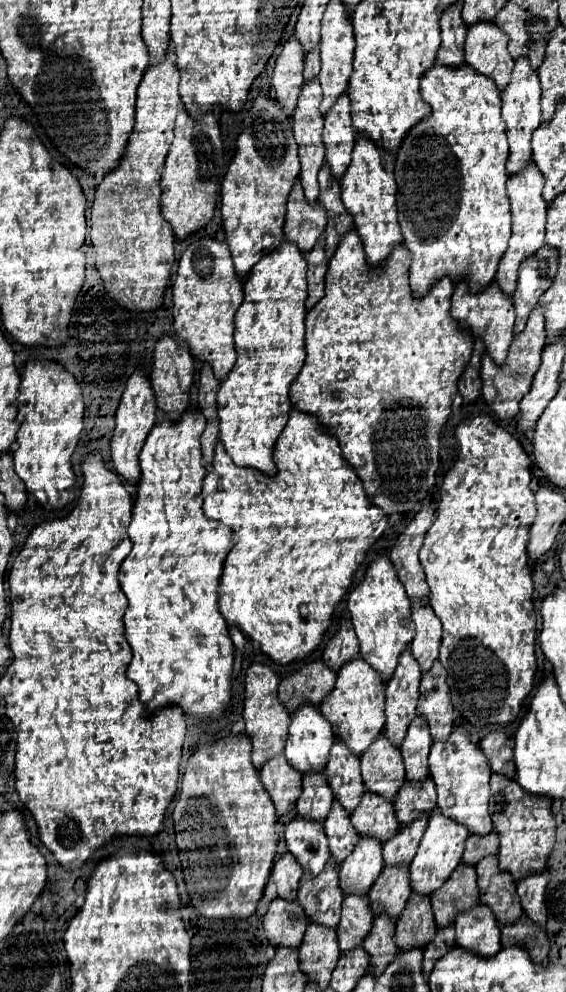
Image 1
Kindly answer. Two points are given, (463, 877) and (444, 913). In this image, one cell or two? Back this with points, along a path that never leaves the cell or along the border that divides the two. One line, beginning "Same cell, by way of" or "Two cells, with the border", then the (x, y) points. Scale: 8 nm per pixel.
Same cell, by way of (456, 895)

